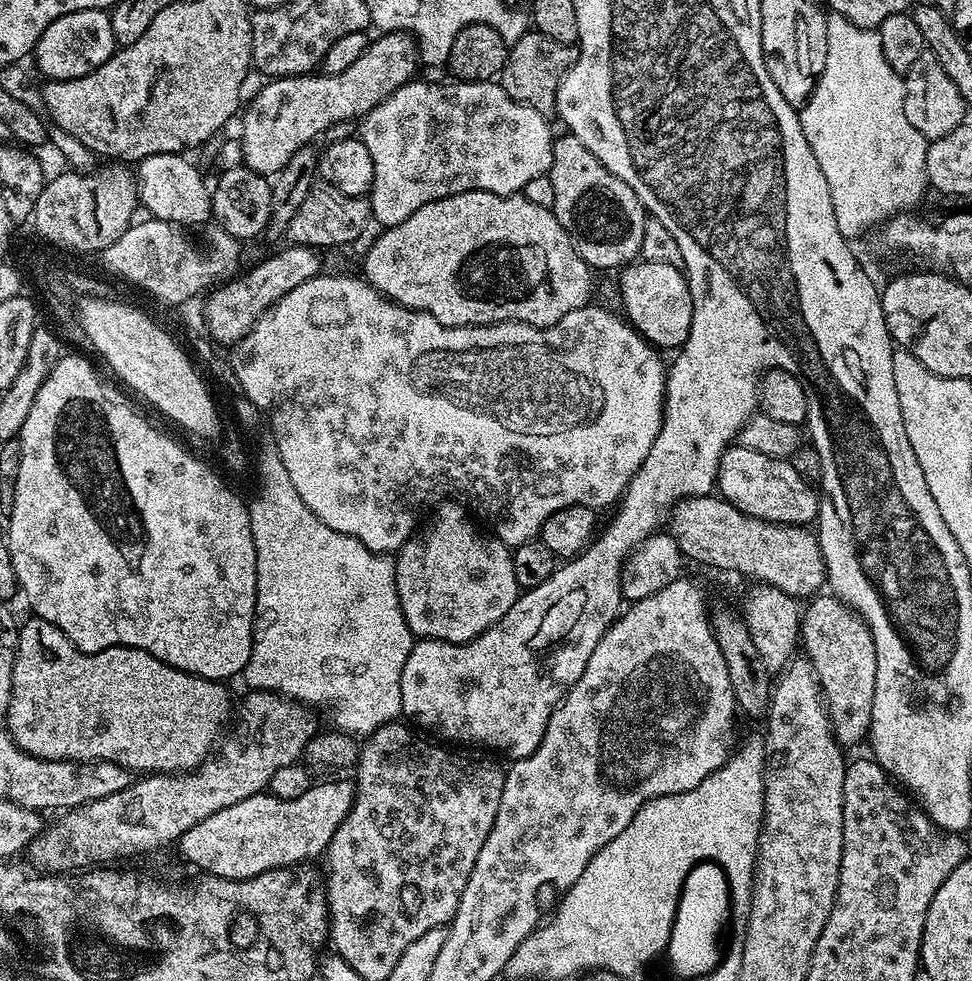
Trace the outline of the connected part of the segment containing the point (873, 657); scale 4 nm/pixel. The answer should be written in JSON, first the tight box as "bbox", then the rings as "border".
{"bbox":[799,594,878,750],"border":[[[817,594],[807,604],[808,609],[806,606],[802,612],[799,639],[808,661],[814,666],[820,691],[824,693],[824,704],[828,707],[828,721],[832,723],[834,738],[845,749],[851,750],[855,744],[860,744],[863,740],[865,743],[872,727],[872,707],[878,683],[878,649],[872,637],[873,629],[864,617],[831,594]]]}

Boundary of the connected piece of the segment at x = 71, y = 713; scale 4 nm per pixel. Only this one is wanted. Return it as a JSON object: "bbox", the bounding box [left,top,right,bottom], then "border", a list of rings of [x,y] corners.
{"bbox":[6,614,234,774],"border":[[[35,614],[29,615],[29,617],[29,620],[25,624],[23,621],[18,628],[10,706],[6,717],[6,727],[12,736],[12,741],[26,754],[36,756],[39,760],[114,762],[118,766],[127,768],[133,774],[183,774],[199,768],[217,747],[218,741],[225,731],[224,723],[230,720],[234,712],[234,700],[232,704],[232,696],[224,689],[227,687],[223,683],[207,680],[201,676],[191,676],[188,672],[178,670],[174,666],[154,658],[154,654],[137,648],[118,647],[107,648],[101,652],[83,652],[74,646],[74,642],[70,642],[70,638],[66,638],[66,634],[62,634],[62,630],[58,630],[58,626],[46,622],[41,616]]]}

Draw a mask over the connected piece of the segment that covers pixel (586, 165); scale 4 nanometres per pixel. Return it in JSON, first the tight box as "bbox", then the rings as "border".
{"bbox":[548,135,646,269],"border":[[[557,135],[552,142],[552,168],[548,171],[550,182],[554,182],[551,209],[589,268],[623,269],[640,256],[646,219],[642,202],[638,194],[634,194],[622,178],[610,174],[576,136],[563,135]]]}

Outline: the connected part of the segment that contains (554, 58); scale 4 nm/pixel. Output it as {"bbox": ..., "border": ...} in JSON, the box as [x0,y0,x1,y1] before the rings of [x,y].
{"bbox":[498,30,577,114],"border":[[[529,30],[522,38],[518,38],[518,42],[510,45],[498,82],[506,94],[514,98],[514,102],[522,102],[545,114],[555,113],[558,86],[569,68],[576,63],[577,55],[573,45],[554,42],[554,38],[546,38],[541,32]]]}

